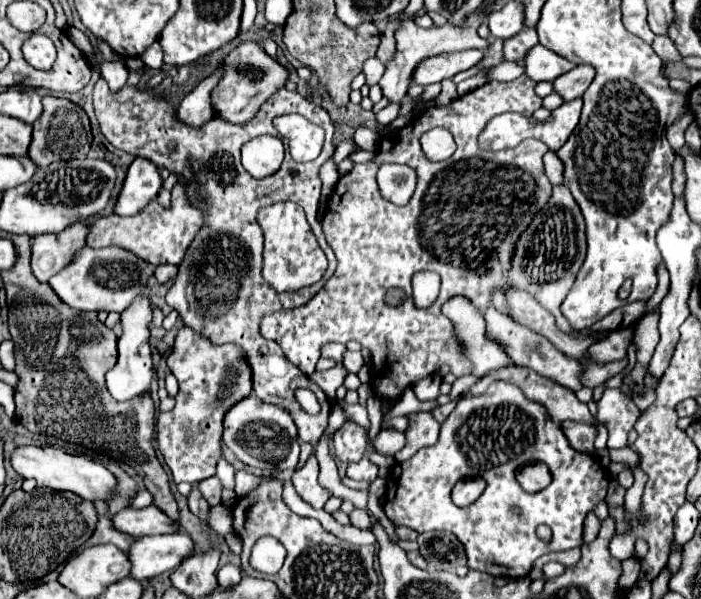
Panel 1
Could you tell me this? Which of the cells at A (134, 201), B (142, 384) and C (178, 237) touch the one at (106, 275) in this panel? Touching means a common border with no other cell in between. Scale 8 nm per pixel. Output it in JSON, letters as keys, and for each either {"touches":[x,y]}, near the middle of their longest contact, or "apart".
{"A":"apart","B":{"touches":[132,301]},"C":{"touches":[124,249]}}

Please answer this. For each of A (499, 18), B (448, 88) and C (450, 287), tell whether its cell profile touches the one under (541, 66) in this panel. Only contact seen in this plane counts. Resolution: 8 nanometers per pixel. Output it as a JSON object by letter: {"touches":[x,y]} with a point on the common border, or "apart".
{"A":"apart","B":"apart","C":{"touches":[530,78]}}

